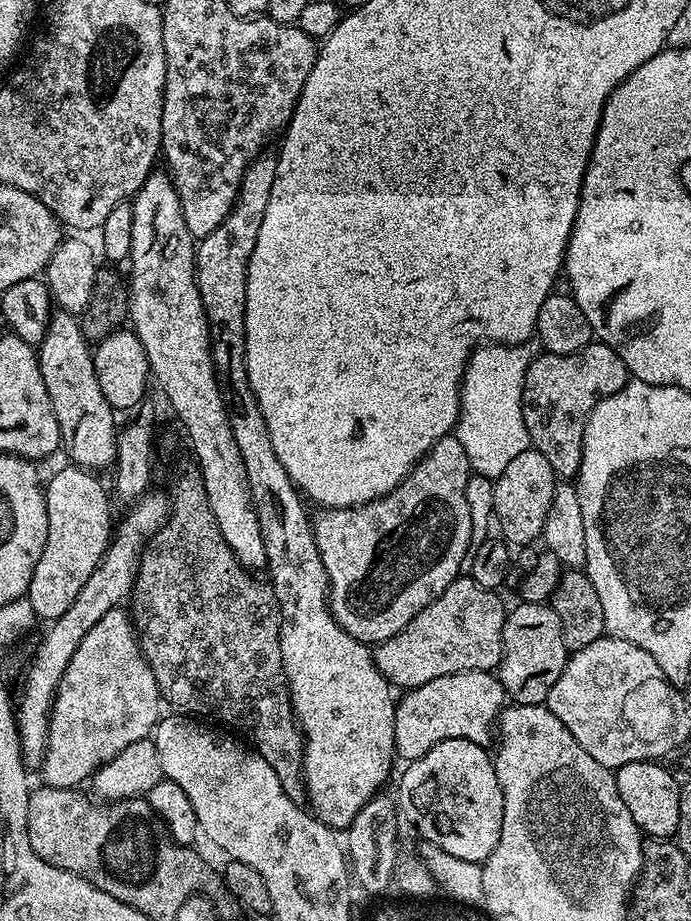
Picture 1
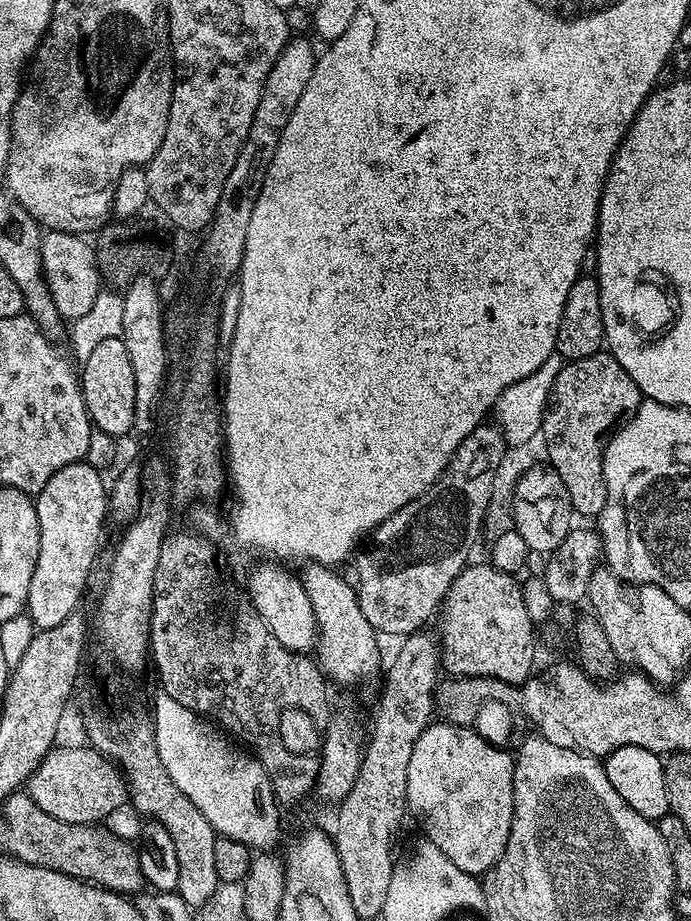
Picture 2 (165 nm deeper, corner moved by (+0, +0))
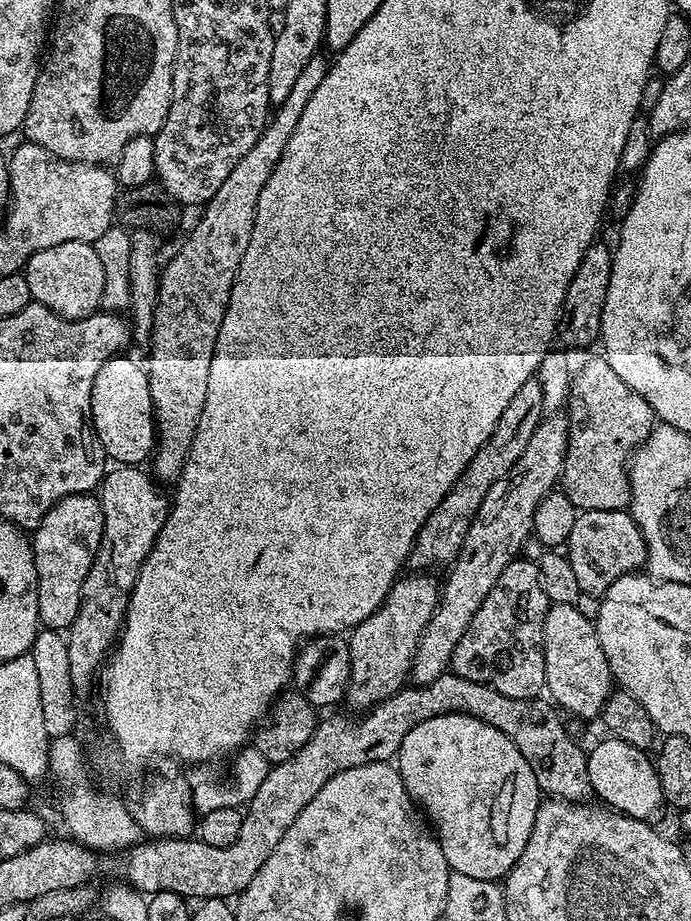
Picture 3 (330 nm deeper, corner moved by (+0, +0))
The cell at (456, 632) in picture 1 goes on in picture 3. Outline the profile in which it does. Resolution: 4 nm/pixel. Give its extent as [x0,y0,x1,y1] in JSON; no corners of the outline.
[451,558,549,699]

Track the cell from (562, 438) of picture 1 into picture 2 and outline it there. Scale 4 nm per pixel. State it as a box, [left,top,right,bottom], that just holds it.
[540,350,641,517]

